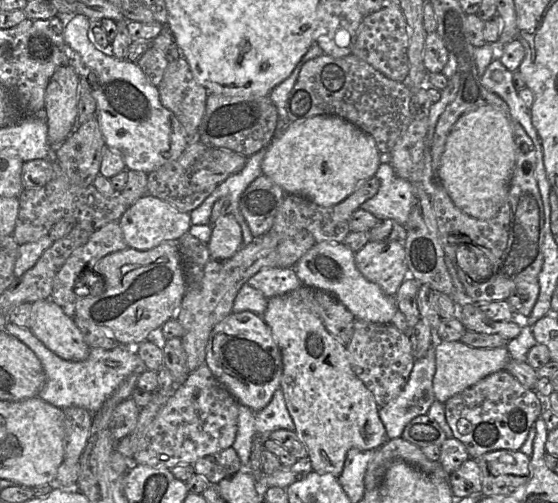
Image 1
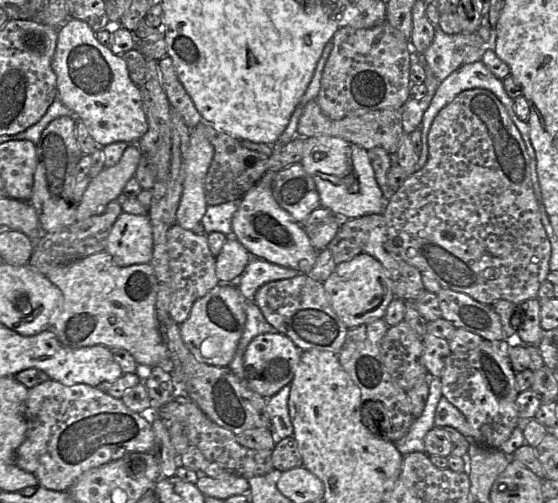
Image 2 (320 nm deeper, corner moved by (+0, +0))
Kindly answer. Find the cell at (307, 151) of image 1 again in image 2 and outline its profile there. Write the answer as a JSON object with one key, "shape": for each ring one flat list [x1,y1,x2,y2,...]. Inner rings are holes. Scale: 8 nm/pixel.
{"shape":[[308,137,304,138,300,163,315,182,320,207,330,209,340,218,384,214,387,200,376,182,366,149,338,137]]}

